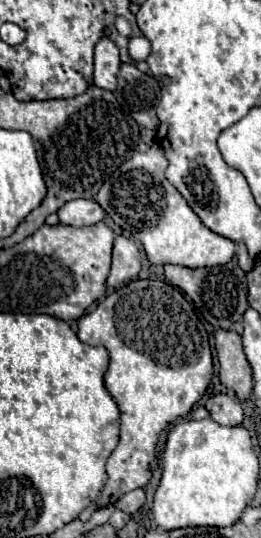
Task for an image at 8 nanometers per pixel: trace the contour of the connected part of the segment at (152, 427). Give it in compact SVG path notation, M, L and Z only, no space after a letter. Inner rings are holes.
M136 279L110 293L104 301L98 303L94 311L80 317L78 339L86 345L108 349L110 360L104 383L120 409L120 441L106 463L108 481L100 491L98 499L82 511L92 515L96 509L116 503L124 493L144 487L150 481L150 463L156 457L154 449L158 435L170 421L186 417L192 405L202 399L212 379L212 355L208 339L204 335L204 327L196 317L190 301L176 287L156 279Z

